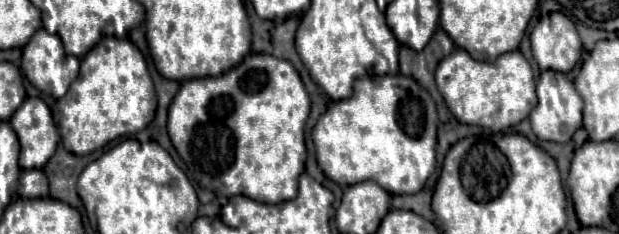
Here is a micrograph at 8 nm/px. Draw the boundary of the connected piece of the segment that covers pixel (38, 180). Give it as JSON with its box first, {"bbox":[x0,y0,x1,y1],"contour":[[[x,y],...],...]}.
{"bbox":[19,170,49,198],"contour":[[[23,170],[19,178],[19,194],[23,198],[47,198],[49,186],[41,170]]]}

